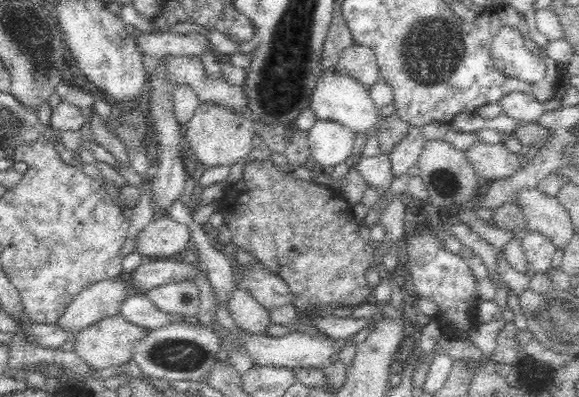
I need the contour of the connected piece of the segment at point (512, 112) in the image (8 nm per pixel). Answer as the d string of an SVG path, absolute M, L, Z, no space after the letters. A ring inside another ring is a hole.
M511 91L507 94L498 101L502 109L501 114L507 115L520 124L537 123L544 114L559 111L562 108L562 100L559 101L559 99L540 102L520 91Z

